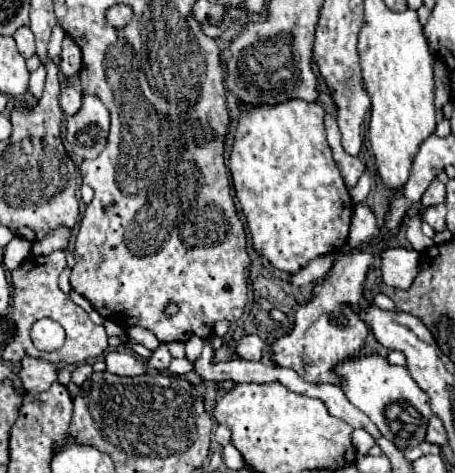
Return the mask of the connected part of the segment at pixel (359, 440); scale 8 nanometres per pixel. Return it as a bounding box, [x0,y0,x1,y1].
[352,429,375,456]

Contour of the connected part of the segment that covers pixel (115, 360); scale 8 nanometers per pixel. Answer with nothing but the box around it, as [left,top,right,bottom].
[105,350,145,376]

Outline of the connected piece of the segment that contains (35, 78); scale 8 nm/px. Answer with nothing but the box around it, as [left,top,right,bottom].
[29,64,47,98]

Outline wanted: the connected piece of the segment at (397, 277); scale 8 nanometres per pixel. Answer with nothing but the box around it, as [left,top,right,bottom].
[381,246,421,290]

